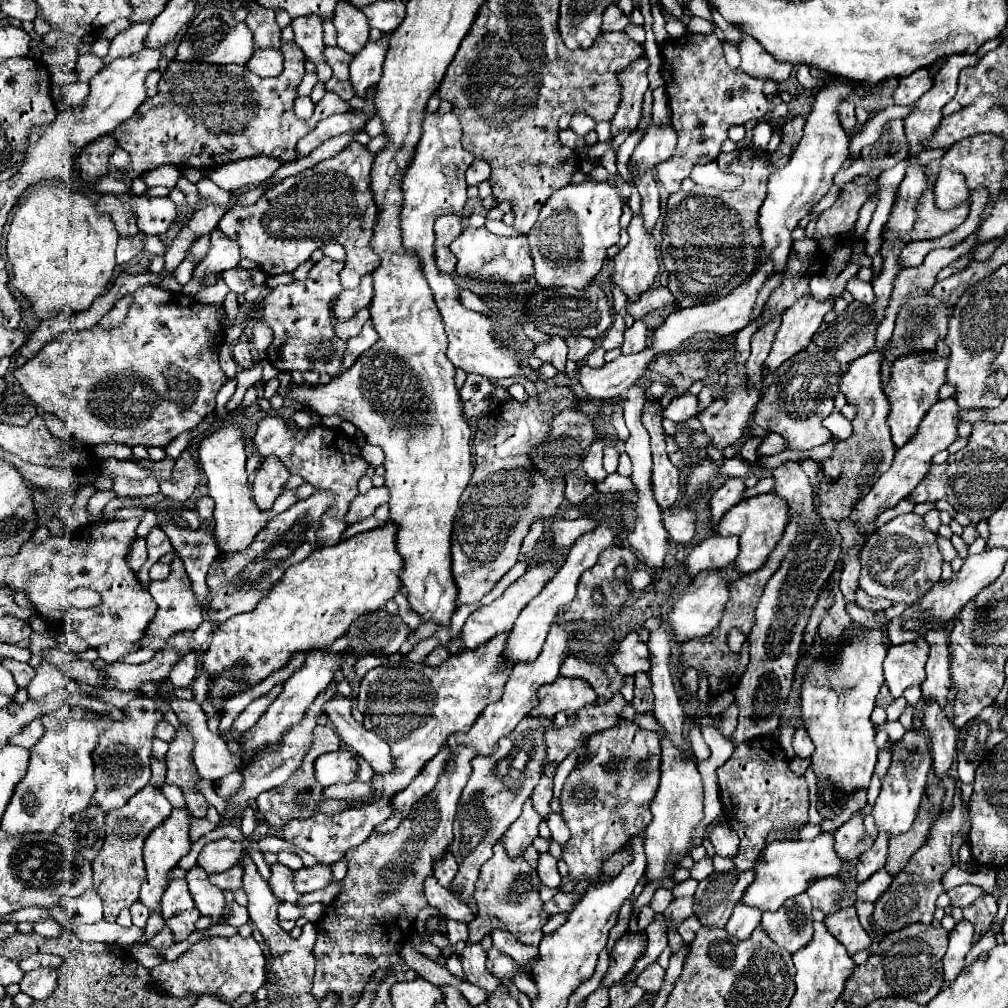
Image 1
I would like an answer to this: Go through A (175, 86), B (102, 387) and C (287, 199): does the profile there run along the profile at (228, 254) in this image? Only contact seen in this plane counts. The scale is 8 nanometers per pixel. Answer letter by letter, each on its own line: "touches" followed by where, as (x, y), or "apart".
A: apart
B: touches (187, 294)
C: touches (231, 239)

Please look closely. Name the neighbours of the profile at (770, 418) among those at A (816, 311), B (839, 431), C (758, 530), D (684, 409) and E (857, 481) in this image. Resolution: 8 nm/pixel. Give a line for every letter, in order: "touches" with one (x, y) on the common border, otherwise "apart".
A: touches (791, 358)
B: touches (825, 426)
C: apart
D: apart
E: touches (837, 384)

